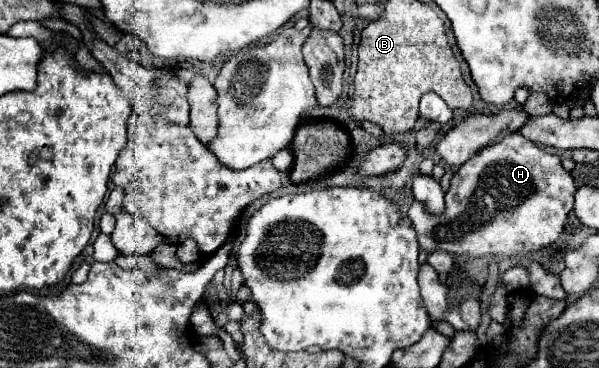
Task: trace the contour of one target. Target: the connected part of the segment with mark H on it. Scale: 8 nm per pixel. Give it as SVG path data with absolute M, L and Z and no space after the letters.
M508 134L504 140L500 140L498 144L492 144L492 146L486 146L484 150L476 152L476 156L472 156L472 160L468 160L450 180L450 188L446 192L446 212L442 216L432 216L428 212L424 212L422 208L418 212L412 212L412 206L408 210L408 218L418 234L418 242L420 242L420 248L422 250L428 250L428 252L434 252L434 250L444 250L444 252L450 252L450 254L470 254L470 256L484 256L484 254L494 254L494 256L526 256L530 252L536 252L536 250L544 250L548 246L552 246L562 230L564 230L564 222L566 222L566 216L568 212L572 210L574 206L574 194L576 194L576 186L574 186L574 178L570 176L570 172L566 172L562 168L562 162L558 156L546 152L544 148L532 144L530 140L526 140L522 134Z

